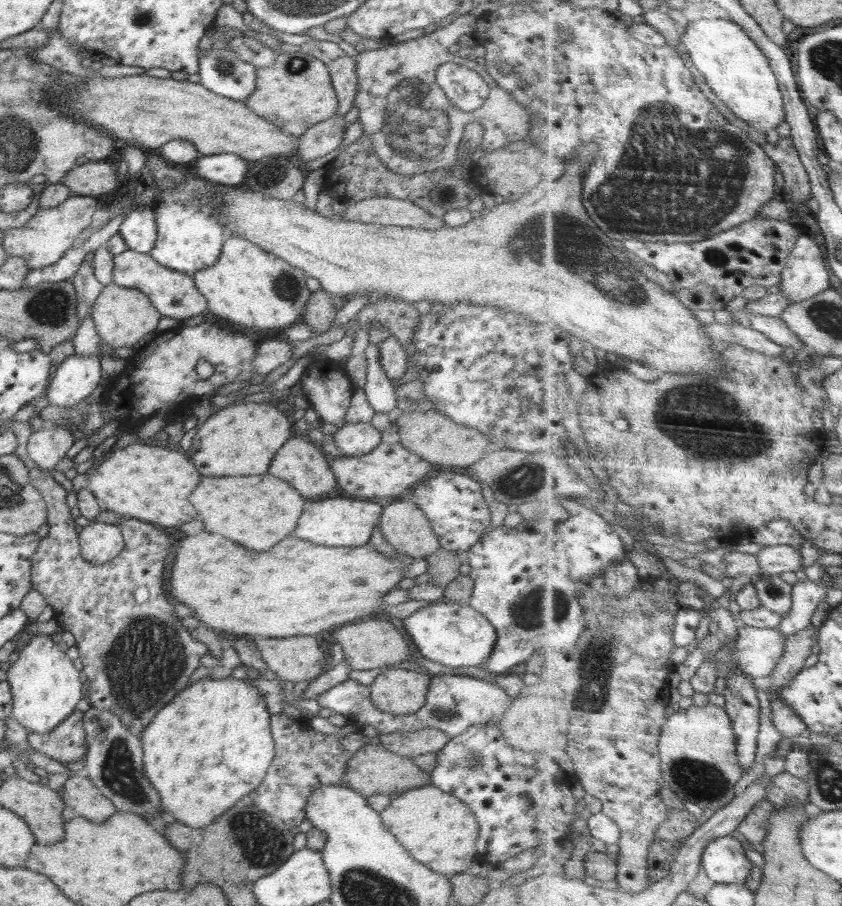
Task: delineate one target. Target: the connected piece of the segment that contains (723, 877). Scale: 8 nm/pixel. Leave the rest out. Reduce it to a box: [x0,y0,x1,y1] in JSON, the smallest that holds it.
[706,834,754,884]

